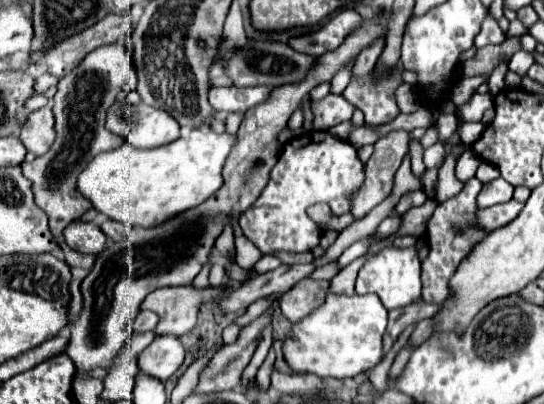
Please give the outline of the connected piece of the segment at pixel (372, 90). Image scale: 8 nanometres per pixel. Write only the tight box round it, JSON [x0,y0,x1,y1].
[344,72,402,124]

